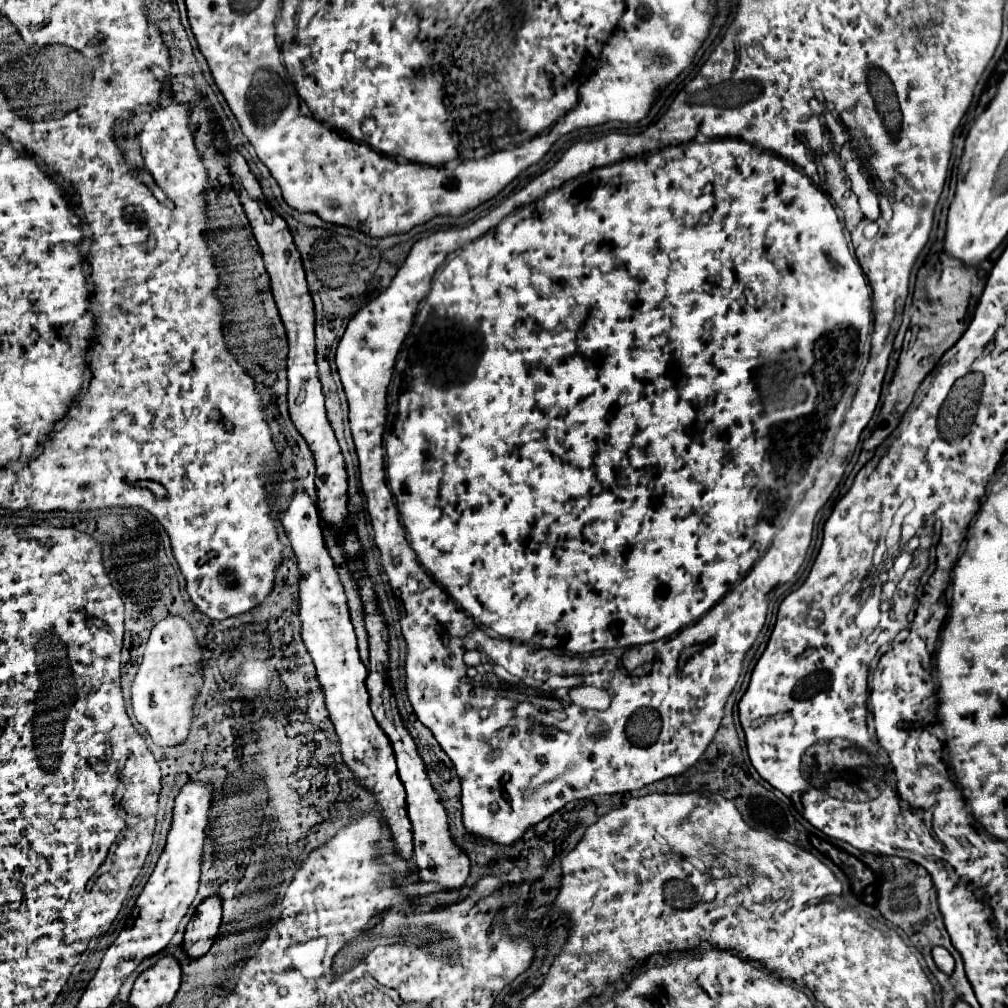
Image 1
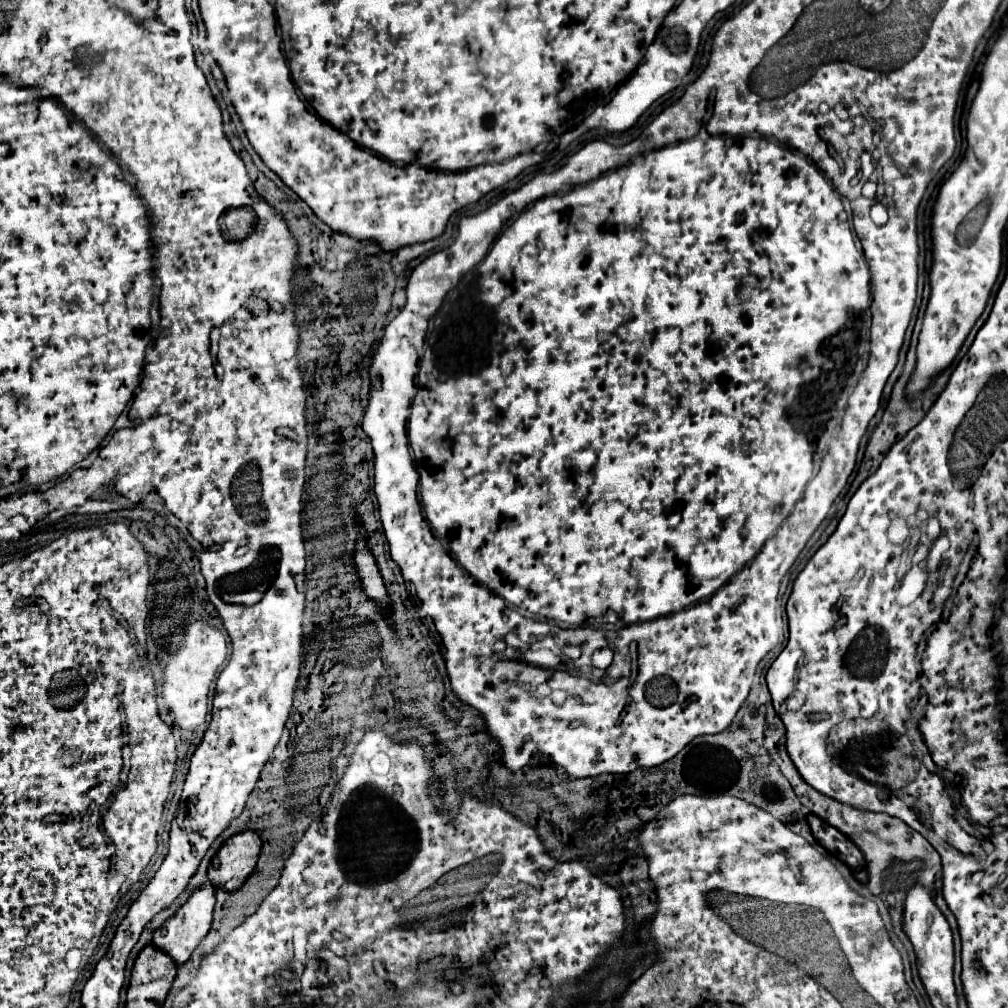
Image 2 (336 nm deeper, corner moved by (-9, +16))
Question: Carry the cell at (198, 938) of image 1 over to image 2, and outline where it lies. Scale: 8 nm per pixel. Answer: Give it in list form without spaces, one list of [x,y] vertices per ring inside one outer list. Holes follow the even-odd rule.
[[[242,830],[230,836],[212,858],[208,880],[216,888],[224,888],[228,892],[238,890],[252,874],[260,856],[260,848],[262,838],[254,830]]]

